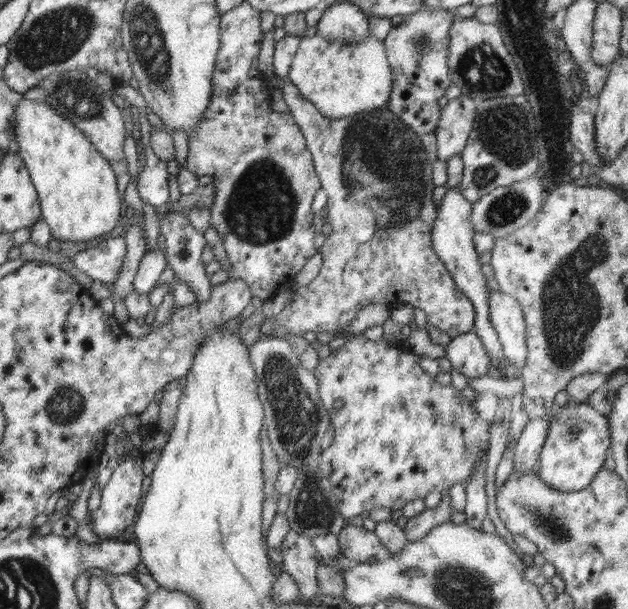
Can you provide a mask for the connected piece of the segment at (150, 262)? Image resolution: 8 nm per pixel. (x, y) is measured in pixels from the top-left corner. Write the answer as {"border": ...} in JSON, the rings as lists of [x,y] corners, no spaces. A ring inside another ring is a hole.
{"border":[[[161,247],[148,251],[141,259],[137,276],[133,280],[133,288],[137,294],[149,294],[157,285],[159,277],[168,267],[166,255]]]}

